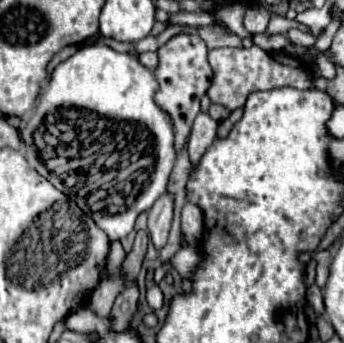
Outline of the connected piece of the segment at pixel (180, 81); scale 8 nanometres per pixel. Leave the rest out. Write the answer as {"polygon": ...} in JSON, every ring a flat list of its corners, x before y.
{"polygon":[[198,34,170,38,162,48,158,48,158,56,160,56,160,64,154,70,154,76,160,84,160,90,156,94,156,102,164,112,170,114,174,122,174,132,176,132,176,150,180,150,186,136,190,134,194,118,200,112,200,98,210,88,214,72,206,58,208,56,206,44]]}

